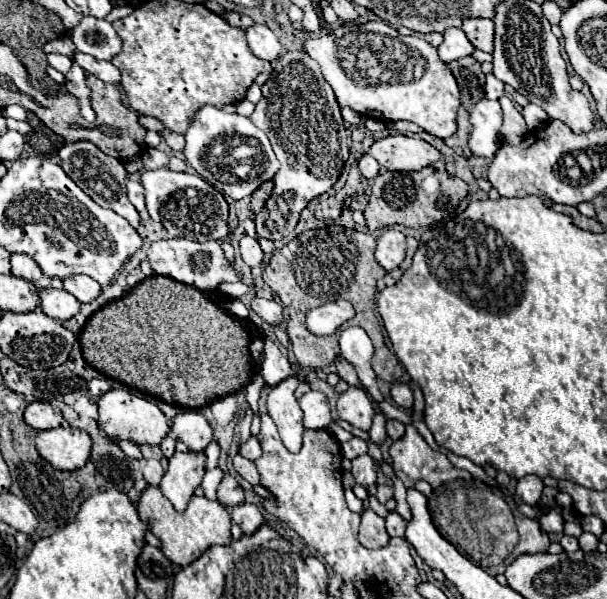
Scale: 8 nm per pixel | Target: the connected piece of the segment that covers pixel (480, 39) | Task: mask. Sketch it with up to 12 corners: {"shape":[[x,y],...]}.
{"shape":[[467,18],[463,32],[483,52],[493,52],[493,20]]}

